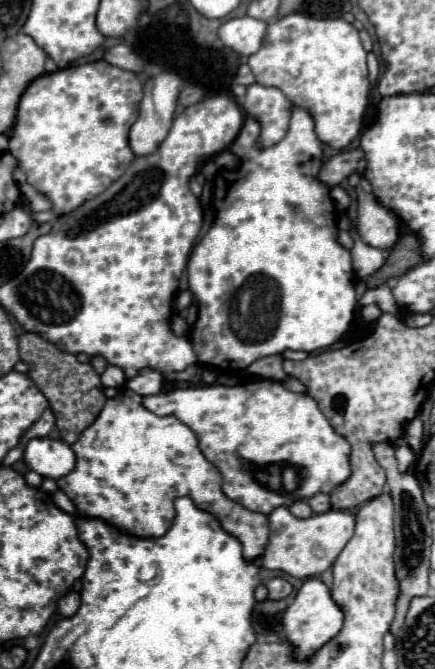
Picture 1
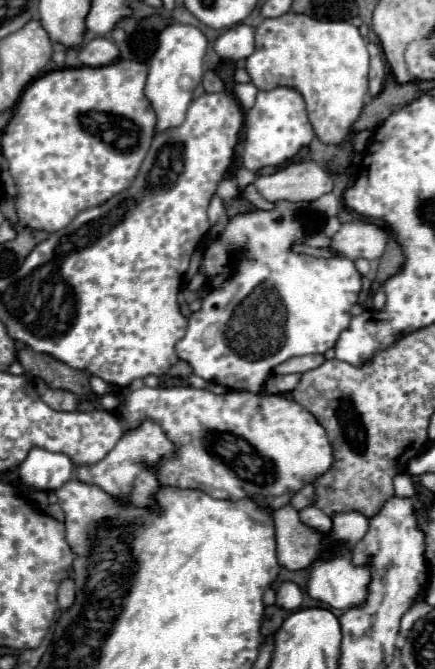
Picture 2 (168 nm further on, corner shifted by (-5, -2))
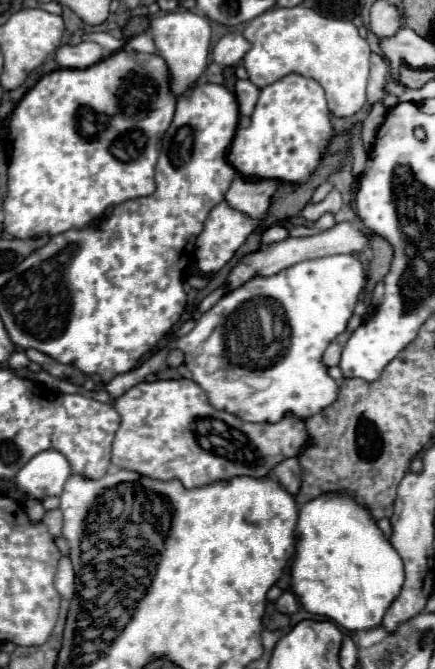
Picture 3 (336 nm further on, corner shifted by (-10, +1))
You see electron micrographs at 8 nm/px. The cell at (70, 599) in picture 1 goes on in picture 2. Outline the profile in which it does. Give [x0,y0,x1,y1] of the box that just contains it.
[57,578,75,610]

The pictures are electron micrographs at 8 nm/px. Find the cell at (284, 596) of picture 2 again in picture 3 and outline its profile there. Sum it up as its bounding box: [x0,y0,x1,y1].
[274,591,298,615]

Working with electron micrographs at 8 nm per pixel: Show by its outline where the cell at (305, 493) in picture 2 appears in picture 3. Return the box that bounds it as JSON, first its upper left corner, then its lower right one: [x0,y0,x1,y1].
[272,457,300,495]

